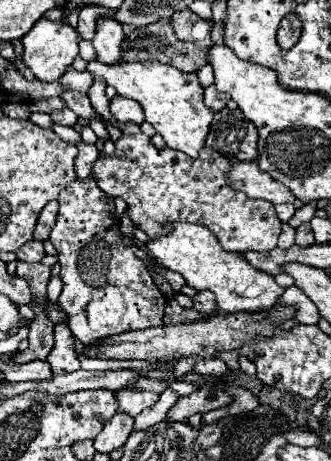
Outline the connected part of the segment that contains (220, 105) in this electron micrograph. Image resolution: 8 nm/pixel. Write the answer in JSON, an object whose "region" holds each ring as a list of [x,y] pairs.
{"region":[[[215,86],[205,88],[205,104],[211,106],[213,110],[223,110],[227,102],[229,102],[229,96],[223,94],[223,92],[219,92]]]}

